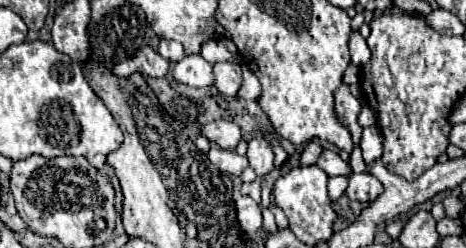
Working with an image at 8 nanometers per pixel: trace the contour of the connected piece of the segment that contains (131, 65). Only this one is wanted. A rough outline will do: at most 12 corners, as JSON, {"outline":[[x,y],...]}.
{"outline":[[144,47],[134,59],[118,63],[116,75],[140,71],[148,77],[164,77],[168,61],[150,47]]}

